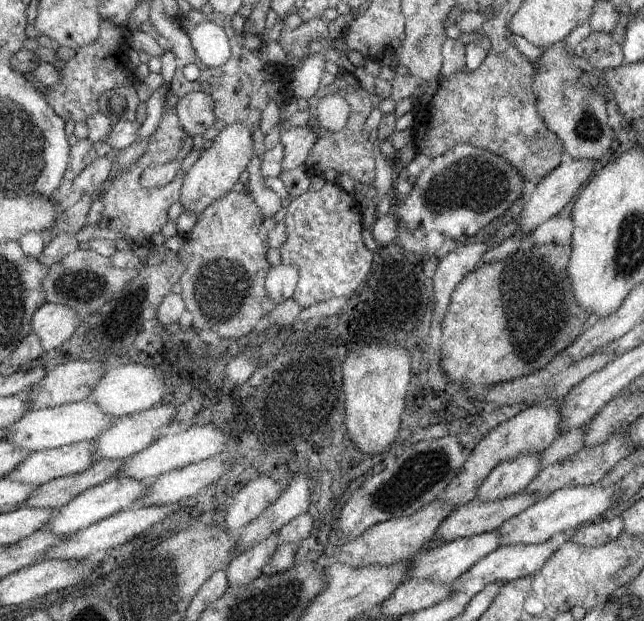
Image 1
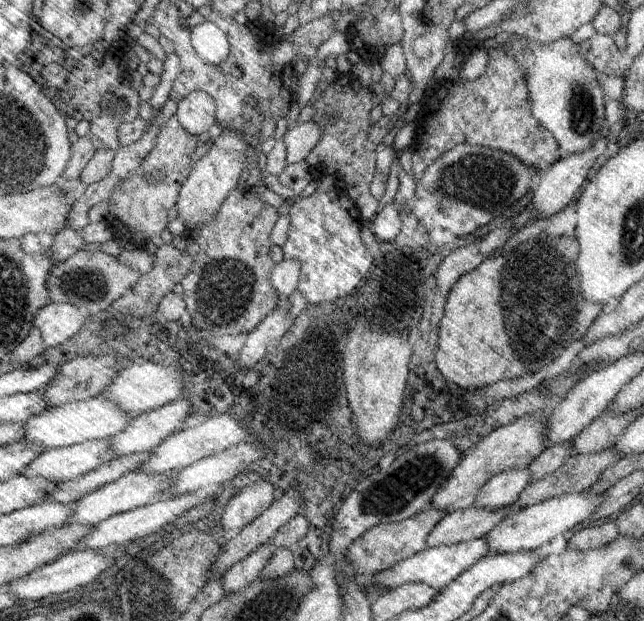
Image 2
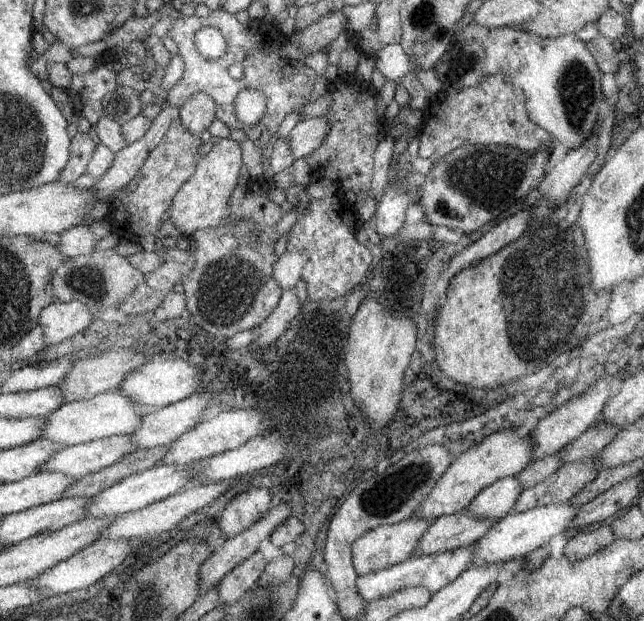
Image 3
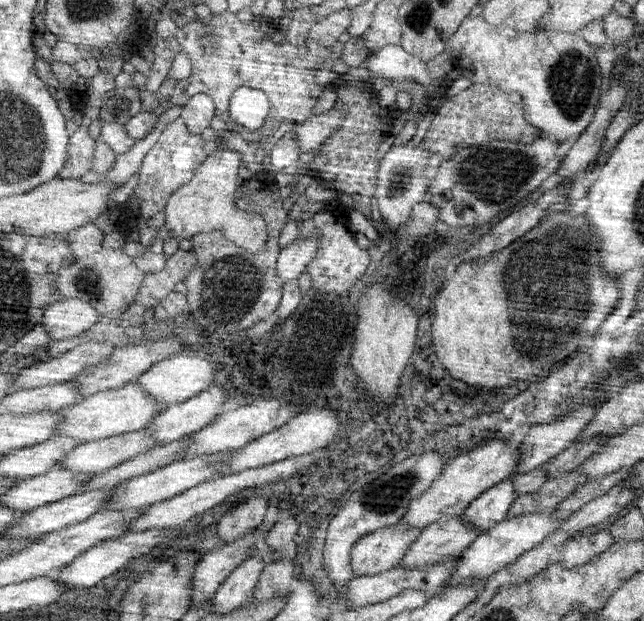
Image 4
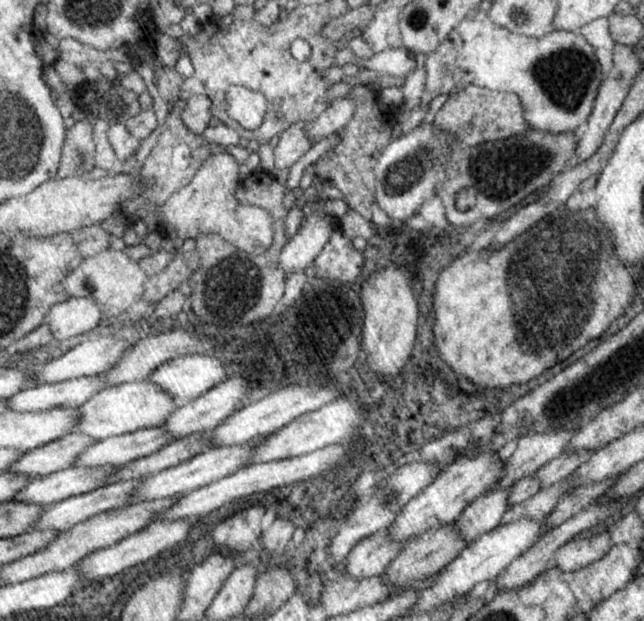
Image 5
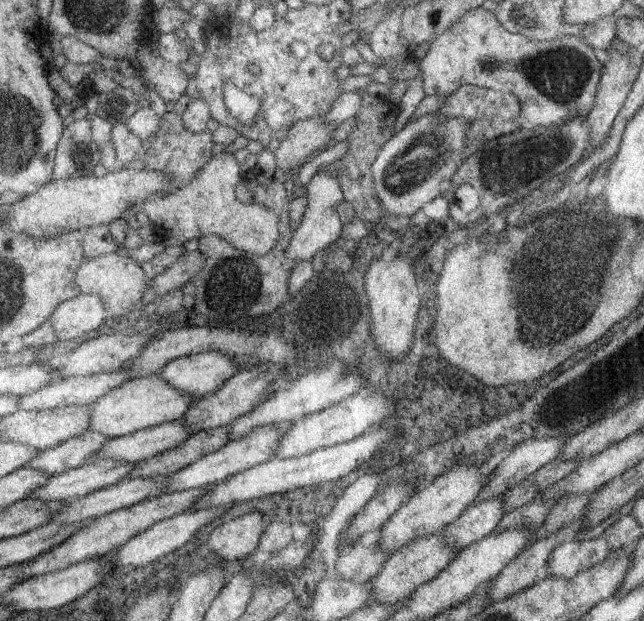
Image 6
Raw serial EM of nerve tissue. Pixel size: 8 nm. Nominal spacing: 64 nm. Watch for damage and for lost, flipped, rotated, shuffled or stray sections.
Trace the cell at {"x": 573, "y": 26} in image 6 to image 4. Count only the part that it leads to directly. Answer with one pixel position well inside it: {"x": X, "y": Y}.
{"x": 522, "y": 11}

